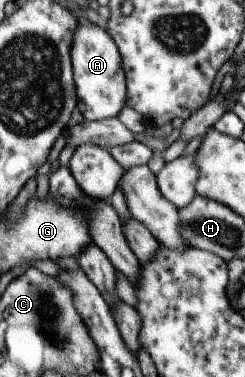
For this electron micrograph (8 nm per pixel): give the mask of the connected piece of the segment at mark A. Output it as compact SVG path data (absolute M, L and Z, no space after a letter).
M79 20L72 34L69 56L80 115L85 121L116 117L124 106L126 86L121 57L109 33L87 20Z

